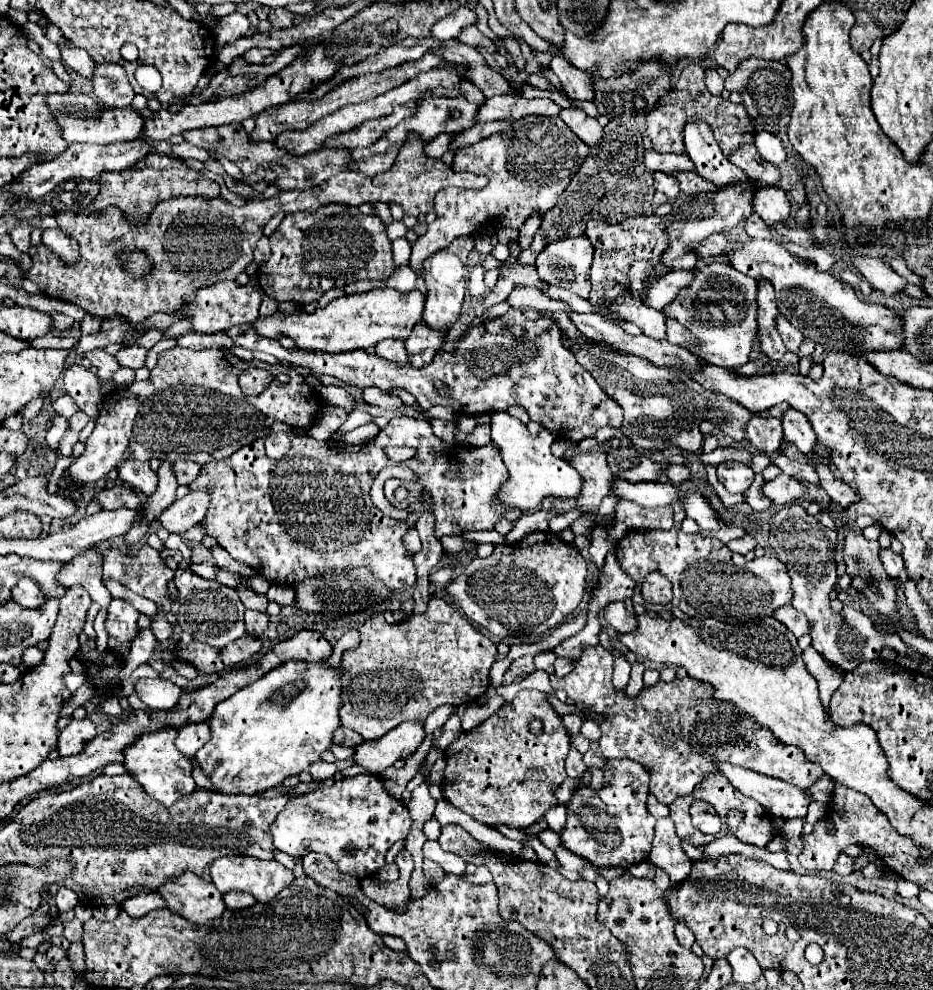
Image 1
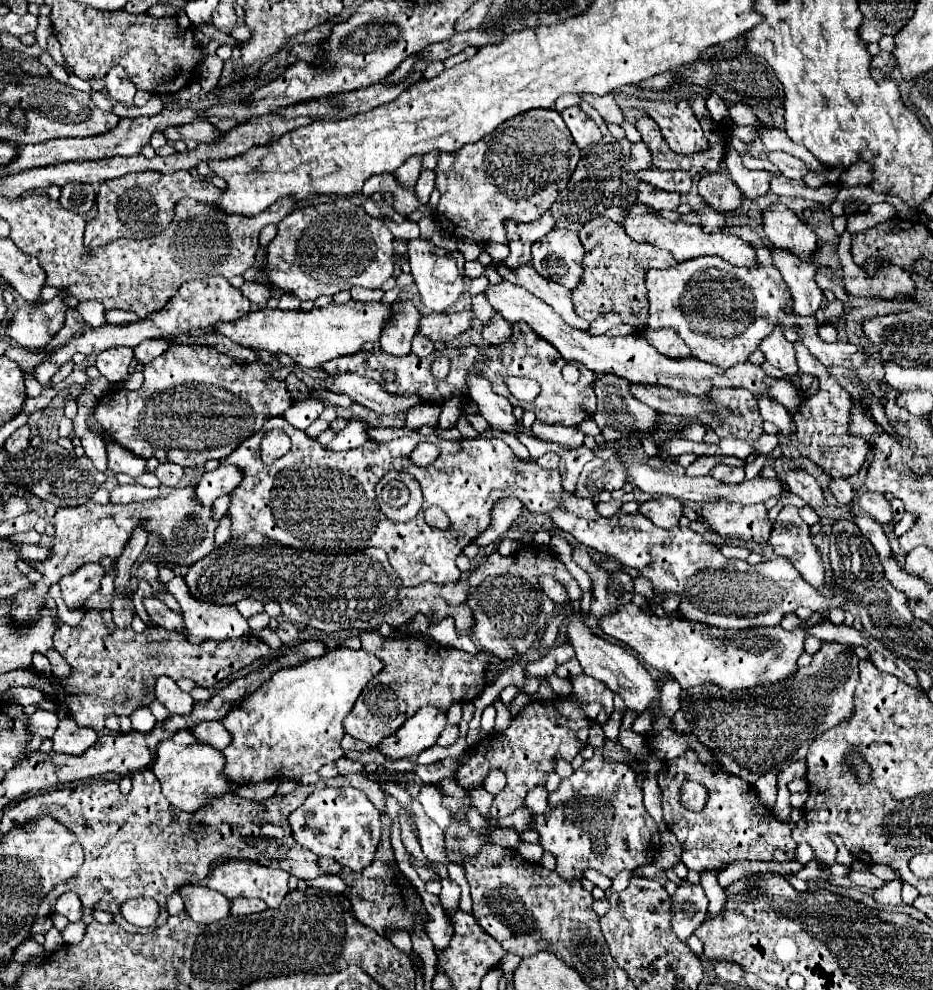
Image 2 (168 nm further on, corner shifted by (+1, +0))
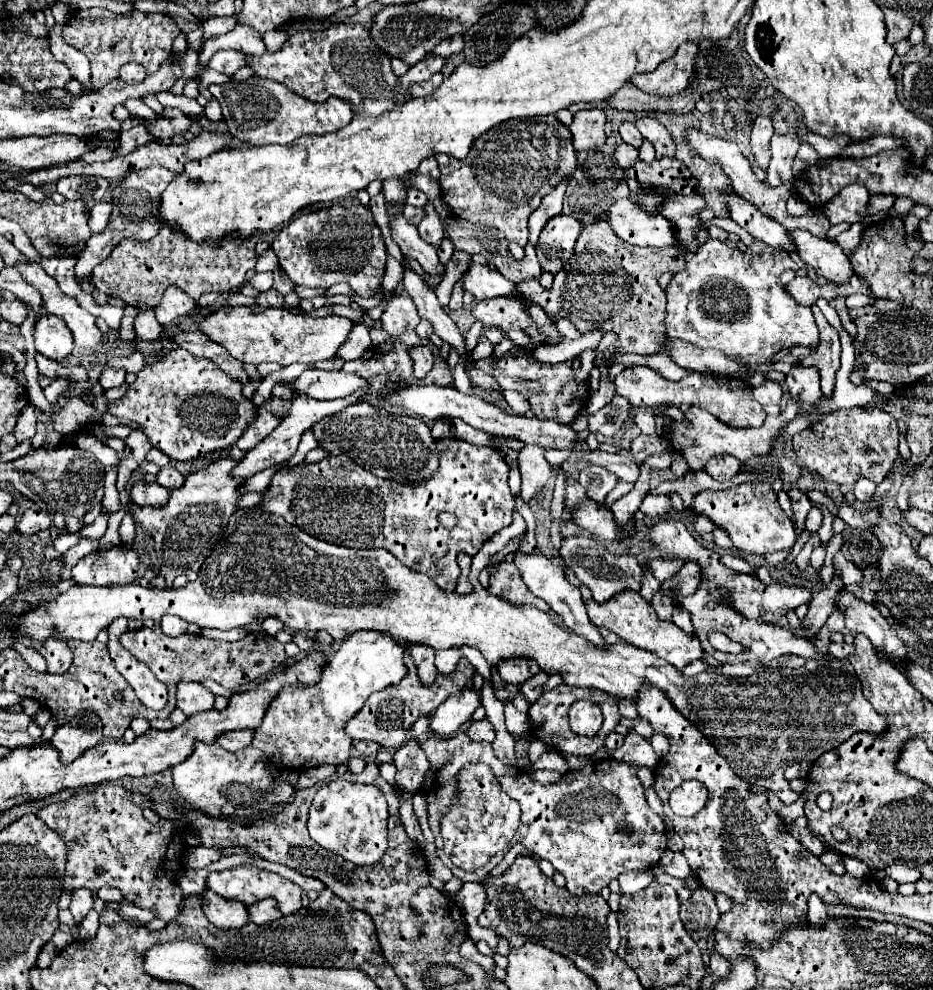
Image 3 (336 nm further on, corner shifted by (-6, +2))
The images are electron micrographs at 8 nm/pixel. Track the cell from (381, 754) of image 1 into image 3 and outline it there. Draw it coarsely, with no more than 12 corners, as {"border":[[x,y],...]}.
{"border":[[461,689],[431,717],[431,733],[453,735],[481,705],[481,693]]}

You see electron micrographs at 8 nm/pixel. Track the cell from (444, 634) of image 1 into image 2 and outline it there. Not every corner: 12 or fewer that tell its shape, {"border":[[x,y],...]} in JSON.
{"border":[[360,633],[384,669],[344,731],[372,747],[418,709],[486,687],[486,651]]}

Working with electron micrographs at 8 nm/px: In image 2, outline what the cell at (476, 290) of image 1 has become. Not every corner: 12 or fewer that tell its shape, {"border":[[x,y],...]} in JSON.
{"border":[[484,293],[472,297],[474,315],[482,323],[492,317],[490,307]]}

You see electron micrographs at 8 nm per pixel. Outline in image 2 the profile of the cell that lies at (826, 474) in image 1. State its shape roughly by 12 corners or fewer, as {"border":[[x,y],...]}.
{"border":[[862,491],[856,507],[882,525],[892,525],[884,495]]}

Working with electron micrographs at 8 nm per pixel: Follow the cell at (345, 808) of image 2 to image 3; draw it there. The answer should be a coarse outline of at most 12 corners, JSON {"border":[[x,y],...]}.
{"border":[[335,779],[309,809],[329,853],[373,865],[387,849],[387,801]]}

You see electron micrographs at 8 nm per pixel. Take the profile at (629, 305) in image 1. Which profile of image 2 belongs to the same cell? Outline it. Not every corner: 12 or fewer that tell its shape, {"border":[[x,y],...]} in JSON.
{"border":[[650,329],[648,343],[666,357],[690,357],[670,329]]}

